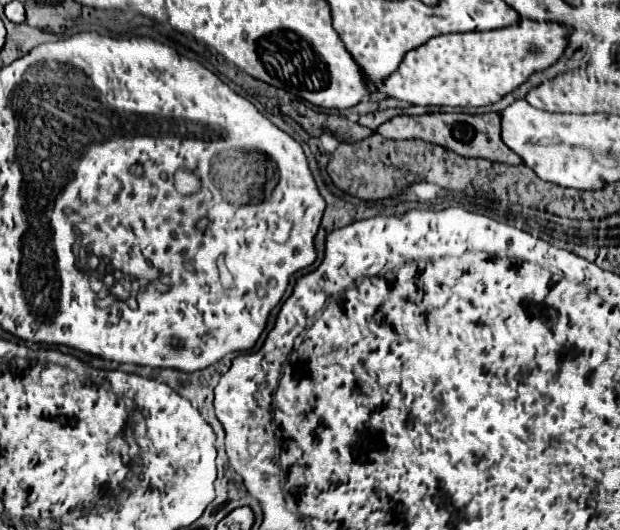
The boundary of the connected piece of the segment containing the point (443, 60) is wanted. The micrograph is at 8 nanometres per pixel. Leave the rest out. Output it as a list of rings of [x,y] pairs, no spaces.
[[[521,19],[507,29],[437,35],[409,51],[399,69],[379,85],[379,91],[411,105],[491,105],[527,81],[537,69],[553,65],[567,45],[567,33],[565,25]]]

